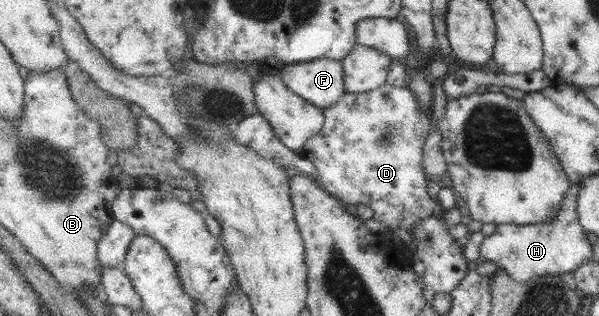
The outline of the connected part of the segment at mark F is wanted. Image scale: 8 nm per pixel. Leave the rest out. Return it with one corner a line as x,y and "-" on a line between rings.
321,58
285,65
281,74
295,93
324,109
338,104
348,94
344,62
338,59

